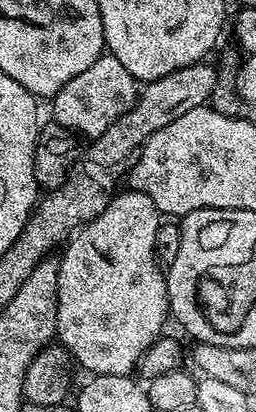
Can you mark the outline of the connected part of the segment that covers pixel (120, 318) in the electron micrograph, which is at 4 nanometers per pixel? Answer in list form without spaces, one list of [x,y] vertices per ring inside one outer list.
[[[117,192],[106,211],[87,222],[63,246],[64,255],[58,259],[56,337],[71,360],[92,375],[131,374],[144,352],[165,332],[164,320],[170,317],[166,273],[157,260],[155,243],[162,214],[150,195],[127,192]]]

